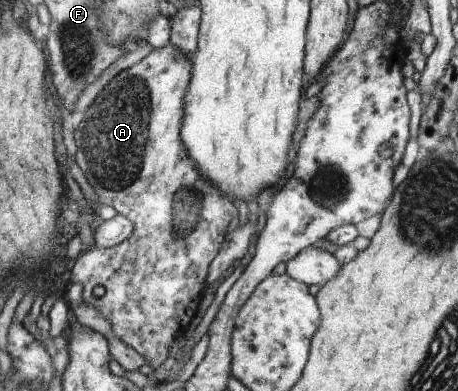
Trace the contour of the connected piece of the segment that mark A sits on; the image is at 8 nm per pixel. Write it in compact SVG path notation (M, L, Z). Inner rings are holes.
M170 43L164 48L153 49L150 54L140 64L135 64L132 68L120 72L112 82L96 98L94 104L86 111L84 116L88 120L79 122L78 130L74 134L74 144L77 147L74 161L77 166L85 173L85 176L90 180L94 192L98 194L98 200L101 204L113 207L118 215L126 216L128 220L134 222L134 234L125 240L122 244L112 248L100 248L95 246L92 250L79 255L75 259L71 271L71 281L76 284L83 284L84 290L82 300L88 306L94 306L100 314L106 318L112 326L113 333L121 340L125 341L128 346L131 346L138 354L144 356L148 361L149 367L155 367L166 358L168 358L168 350L174 340L181 334L184 334L186 328L190 326L190 322L194 320L194 316L198 314L198 306L200 306L200 299L205 291L205 284L211 269L212 262L215 261L216 256L222 249L228 234L228 226L232 222L232 217L235 214L234 202L226 196L222 196L212 182L204 180L196 168L196 164L192 162L192 158L188 156L188 150L182 142L182 127L184 126L184 98L188 94L190 82L192 82L192 71L194 70L194 58L186 56L182 50L178 50L174 44ZM96 286L105 287L105 293L101 297L96 297L92 294L92 290Z

